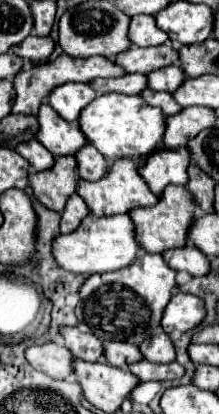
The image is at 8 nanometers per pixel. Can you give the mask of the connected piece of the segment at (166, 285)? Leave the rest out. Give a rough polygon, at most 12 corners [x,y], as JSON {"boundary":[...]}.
{"boundary":[[162,255],[90,275],[80,323],[140,345],[176,289]]}

